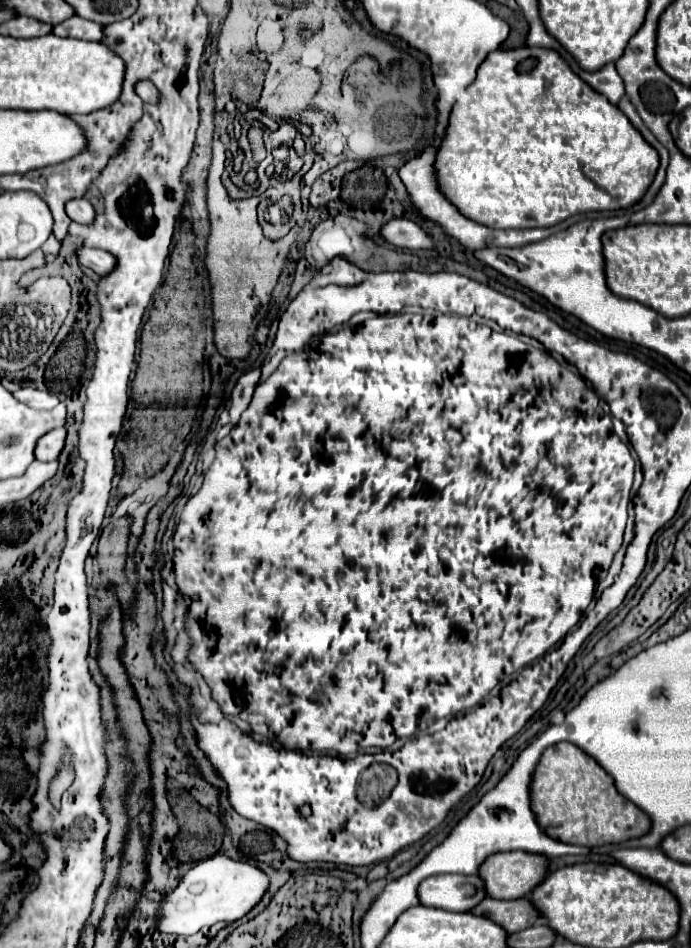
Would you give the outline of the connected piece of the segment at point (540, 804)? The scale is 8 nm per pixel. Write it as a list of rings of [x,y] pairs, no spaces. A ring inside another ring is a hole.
[[[557,743],[543,751],[531,775],[529,795],[543,833],[563,843],[583,847],[621,843],[645,835],[651,827],[649,817],[615,789],[611,775],[573,743]]]

